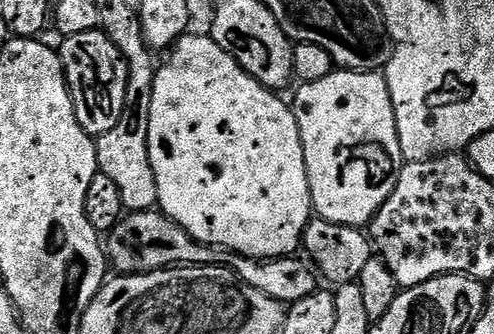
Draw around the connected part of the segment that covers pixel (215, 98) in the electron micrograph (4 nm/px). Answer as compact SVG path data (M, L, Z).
M187 33L169 48L166 60L161 60L154 73L152 89L152 117L148 121L148 153L152 161L152 169L156 173L156 189L158 190L158 207L163 215L167 215L174 223L179 223L198 243L206 243L210 247L234 251L237 255L247 255L253 259L272 259L283 255L295 254L302 247L302 235L312 218L310 202L310 186L308 185L308 169L304 165L304 145L300 141L300 129L296 125L296 117L291 104L286 103L269 87L244 70L235 59L209 34L194 35Z

